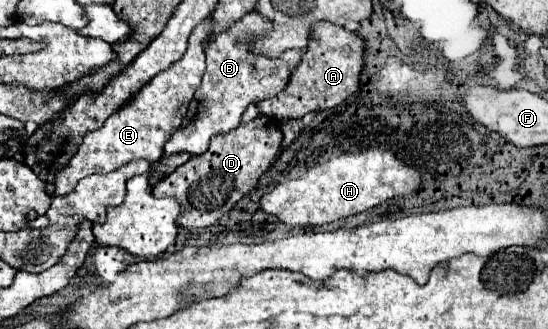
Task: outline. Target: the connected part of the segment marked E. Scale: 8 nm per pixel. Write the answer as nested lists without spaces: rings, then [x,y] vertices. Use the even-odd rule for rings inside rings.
[[[202,21],[188,39],[188,49],[176,63],[170,65],[170,69],[158,73],[150,83],[144,85],[144,91],[132,101],[132,107],[124,107],[124,111],[116,111],[112,117],[106,119],[106,123],[90,131],[82,145],[78,147],[76,155],[70,159],[70,163],[56,173],[56,191],[54,195],[64,195],[68,191],[74,191],[76,183],[92,173],[112,173],[120,169],[122,165],[134,161],[134,159],[146,159],[152,165],[156,165],[164,153],[164,143],[170,139],[170,135],[182,125],[182,119],[186,117],[188,105],[194,97],[194,91],[200,87],[200,79],[206,71],[204,63],[204,39],[210,31],[210,21]]]

